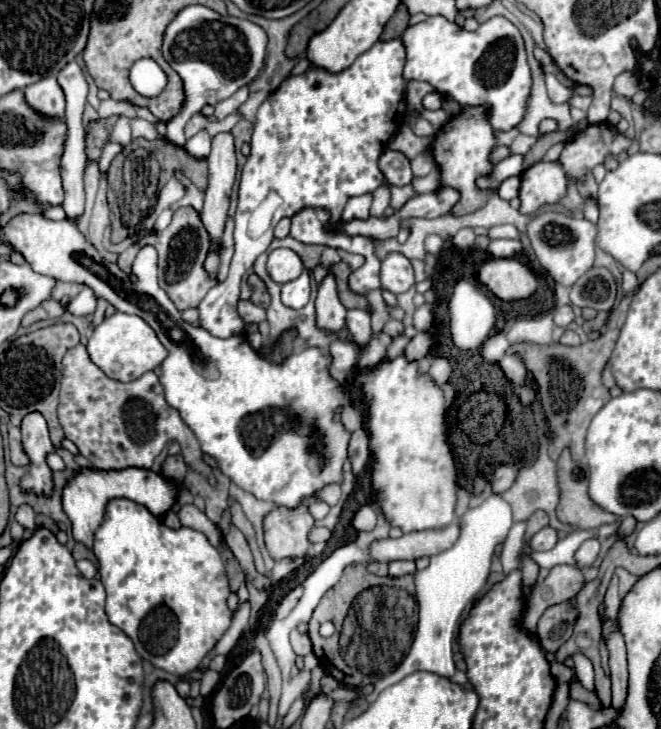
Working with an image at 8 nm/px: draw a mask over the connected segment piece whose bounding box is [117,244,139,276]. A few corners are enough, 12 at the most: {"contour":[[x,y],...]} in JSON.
{"contour":[[139,244],[129,246],[117,260],[119,268],[131,276],[131,264]]}

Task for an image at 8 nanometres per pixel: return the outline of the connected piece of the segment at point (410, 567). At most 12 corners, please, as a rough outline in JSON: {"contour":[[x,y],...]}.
{"contour":[[397,560],[389,564],[393,578],[415,574],[415,562]]}

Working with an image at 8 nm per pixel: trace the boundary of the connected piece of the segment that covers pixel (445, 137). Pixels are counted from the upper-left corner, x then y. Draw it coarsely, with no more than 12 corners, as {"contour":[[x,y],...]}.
{"contour":[[463,108],[437,134],[443,186],[461,190],[453,214],[481,208],[475,178],[491,172],[495,132],[485,108]]}

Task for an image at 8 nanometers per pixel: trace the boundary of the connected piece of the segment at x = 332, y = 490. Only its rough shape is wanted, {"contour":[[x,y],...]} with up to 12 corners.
{"contour":[[327,486],[321,498],[335,506],[341,500],[339,486]]}

